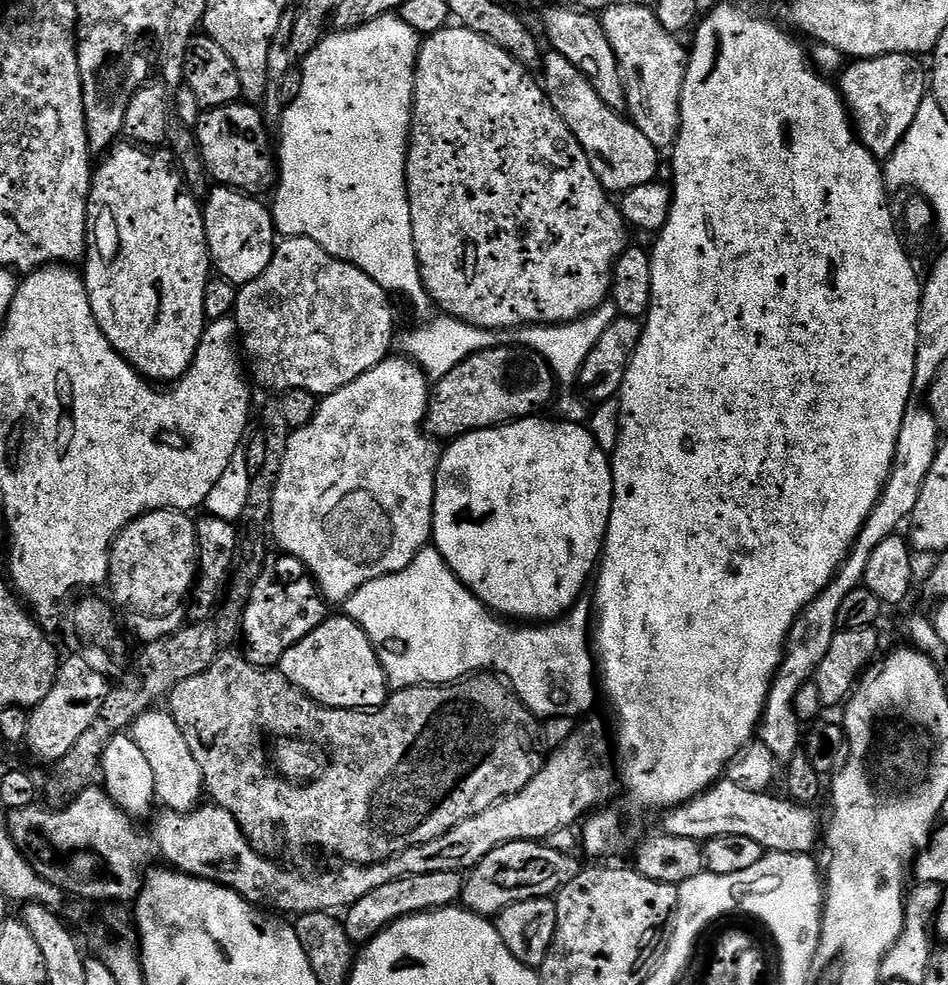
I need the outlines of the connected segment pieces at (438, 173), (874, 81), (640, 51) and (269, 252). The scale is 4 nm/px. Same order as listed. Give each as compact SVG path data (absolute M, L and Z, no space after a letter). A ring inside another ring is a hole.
M449 26L443 28L440 32L436 32L433 36L427 37L423 41L420 55L416 58L416 89L412 95L412 131L410 133L410 143L408 145L408 165L406 166L406 178L408 179L408 201L410 202L410 218L412 219L412 237L414 238L414 246L416 247L416 257L420 263L420 280L424 283L424 290L427 299L432 299L434 303L440 304L439 311L449 316L454 316L458 320L465 320L466 323L472 324L476 328L490 328L499 330L499 328L508 328L507 330L515 330L530 324L559 324L561 322L571 322L579 320L581 316L586 316L590 312L595 312L597 306L605 303L610 296L610 281L612 279L612 269L618 257L625 251L624 245L624 228L626 229L626 221L617 205L611 204L609 193L600 184L600 179L594 174L594 170L588 161L588 155L582 150L582 146L578 142L578 138L574 138L574 134L566 126L564 119L554 110L554 106L548 101L548 94L538 83L531 71L527 68L518 67L516 59L502 50L502 46L498 46L494 42L490 42L486 38L482 38L482 34L474 34L469 28L459 26ZM424 104L448 104L448 108L424 108Z
M890 54L875 56L869 60L853 59L838 77L838 87L845 104L848 105L850 119L861 142L878 158L886 158L898 146L898 142L910 130L910 122L914 122L914 114L918 114L918 106L922 106L926 95L926 68L914 56Z
M610 6L602 14L602 23L610 46L618 58L618 70L622 74L622 86L628 99L627 115L646 138L658 150L668 150L675 145L680 134L680 99L683 96L684 79L688 70L689 49L679 44L677 37L658 22L655 11L642 6Z
M213 187L206 199L208 201L202 204L204 229L208 239L208 255L215 271L237 286L258 279L270 266L278 243L271 211L265 205L263 208L255 195L239 192L236 188Z

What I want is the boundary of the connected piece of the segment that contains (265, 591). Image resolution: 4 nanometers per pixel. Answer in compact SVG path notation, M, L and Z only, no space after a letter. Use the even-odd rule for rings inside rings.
M266 570L252 583L252 593L244 608L242 651L256 668L276 668L282 654L286 654L290 646L302 642L306 634L318 630L329 615L330 605L316 587L315 580L301 574L297 580L284 581L272 570Z

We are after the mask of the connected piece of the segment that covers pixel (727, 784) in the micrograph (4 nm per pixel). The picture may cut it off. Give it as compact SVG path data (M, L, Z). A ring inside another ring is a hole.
M727 778L721 779L692 800L667 809L663 813L663 835L707 842L722 834L738 834L742 838L754 838L754 842L758 842L768 852L799 856L815 853L815 848L822 840L822 816L820 820L815 807L772 795L768 792L742 790L742 786L734 786L734 782Z

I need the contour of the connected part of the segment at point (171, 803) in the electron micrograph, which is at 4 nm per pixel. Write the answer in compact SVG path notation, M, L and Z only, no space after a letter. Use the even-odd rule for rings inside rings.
M149 710L136 719L130 729L133 742L142 750L146 762L150 762L150 770L154 770L154 790L159 803L169 812L192 812L201 807L205 795L204 779L194 754L190 754L190 746L186 746L186 738L182 738L182 730L178 730L178 722L174 722L172 713L167 710Z

